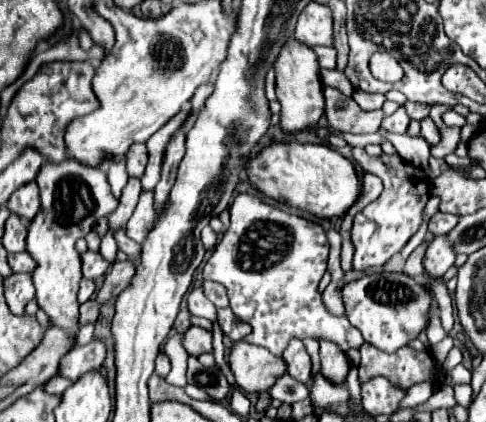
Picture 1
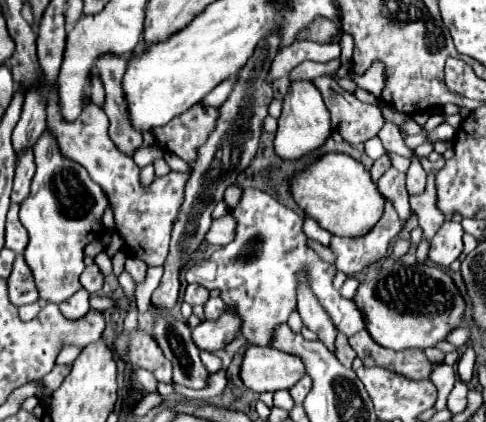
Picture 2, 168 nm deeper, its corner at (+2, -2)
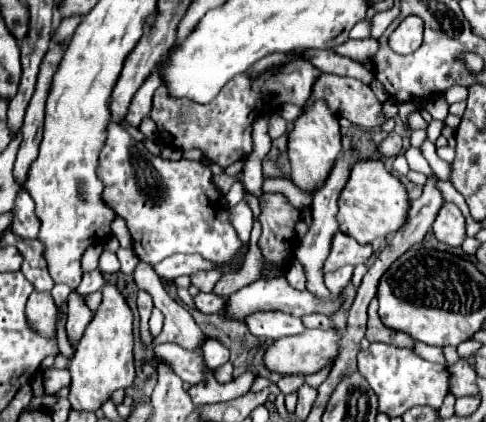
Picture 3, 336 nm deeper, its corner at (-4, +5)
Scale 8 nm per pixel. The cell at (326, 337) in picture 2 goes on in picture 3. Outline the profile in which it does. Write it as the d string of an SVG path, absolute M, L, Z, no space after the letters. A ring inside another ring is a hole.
M356 152L342 154L340 160L336 162L336 166L332 168L330 176L326 178L326 182L316 190L314 202L312 202L312 216L314 216L312 226L310 226L308 234L298 240L298 244L296 244L296 248L294 248L294 258L302 264L302 268L304 268L304 272L306 272L306 288L310 288L310 292L312 292L316 298L328 300L328 302L332 300L332 298L330 298L332 294L330 294L330 290L326 288L326 284L324 284L324 280L322 280L322 276L324 276L324 262L326 262L326 258L328 258L328 252L330 252L330 246L332 246L332 238L334 238L334 234L338 232L338 224L336 224L338 204L336 204L336 200L338 200L340 190L342 190L344 184L346 184L350 166L352 166L354 162L356 162Z

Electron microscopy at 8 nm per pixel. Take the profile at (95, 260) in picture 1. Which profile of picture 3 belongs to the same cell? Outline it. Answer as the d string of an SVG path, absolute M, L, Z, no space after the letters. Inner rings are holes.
M92 270L92 272L86 272L86 274L82 276L82 282L80 282L80 286L78 286L76 290L86 296L86 294L92 294L92 292L100 290L102 286L104 286L102 272L100 272L100 270Z

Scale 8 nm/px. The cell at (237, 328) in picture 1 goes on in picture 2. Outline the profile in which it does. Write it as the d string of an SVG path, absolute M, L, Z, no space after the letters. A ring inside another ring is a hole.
M210 297L208 299L208 303L204 305L204 317L206 319L218 319L220 317L220 313L224 311L224 301L220 299L220 297Z

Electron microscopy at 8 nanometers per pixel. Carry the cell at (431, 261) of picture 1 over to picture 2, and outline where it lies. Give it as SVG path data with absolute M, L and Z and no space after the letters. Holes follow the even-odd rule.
M446 219L430 241L430 261L434 261L438 267L448 267L454 259L458 259L458 255L462 253L462 235L462 225Z

